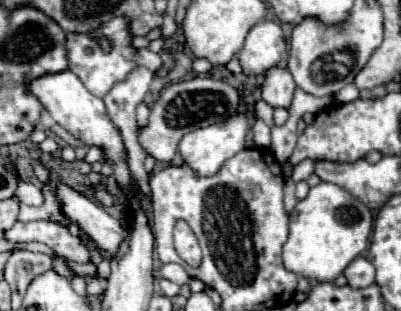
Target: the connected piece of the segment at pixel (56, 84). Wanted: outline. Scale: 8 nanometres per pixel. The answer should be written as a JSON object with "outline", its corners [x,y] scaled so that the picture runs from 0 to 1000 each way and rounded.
{"outline":[[[175,222],[150,228],[150,235],[120,235],[105,248],[90,248],[75,260],[75,293],[100,318],[100,331],[110,338],[110,350],[120,350],[120,363],[130,370],[130,383],[160,408],[165,421],[175,421],[185,441],[204,447],[214,466],[244,466],[259,479],[259,511],[279,524],[284,537],[284,569],[294,582],[299,601],[309,601],[314,614],[334,621],[334,588],[329,588],[329,563],[314,524],[314,479],[299,441],[299,421],[289,415],[289,402],[279,402],[279,389],[269,389],[269,363],[259,350],[259,325],[239,305],[229,305],[209,267],[200,260],[195,241],[185,241]]]}

